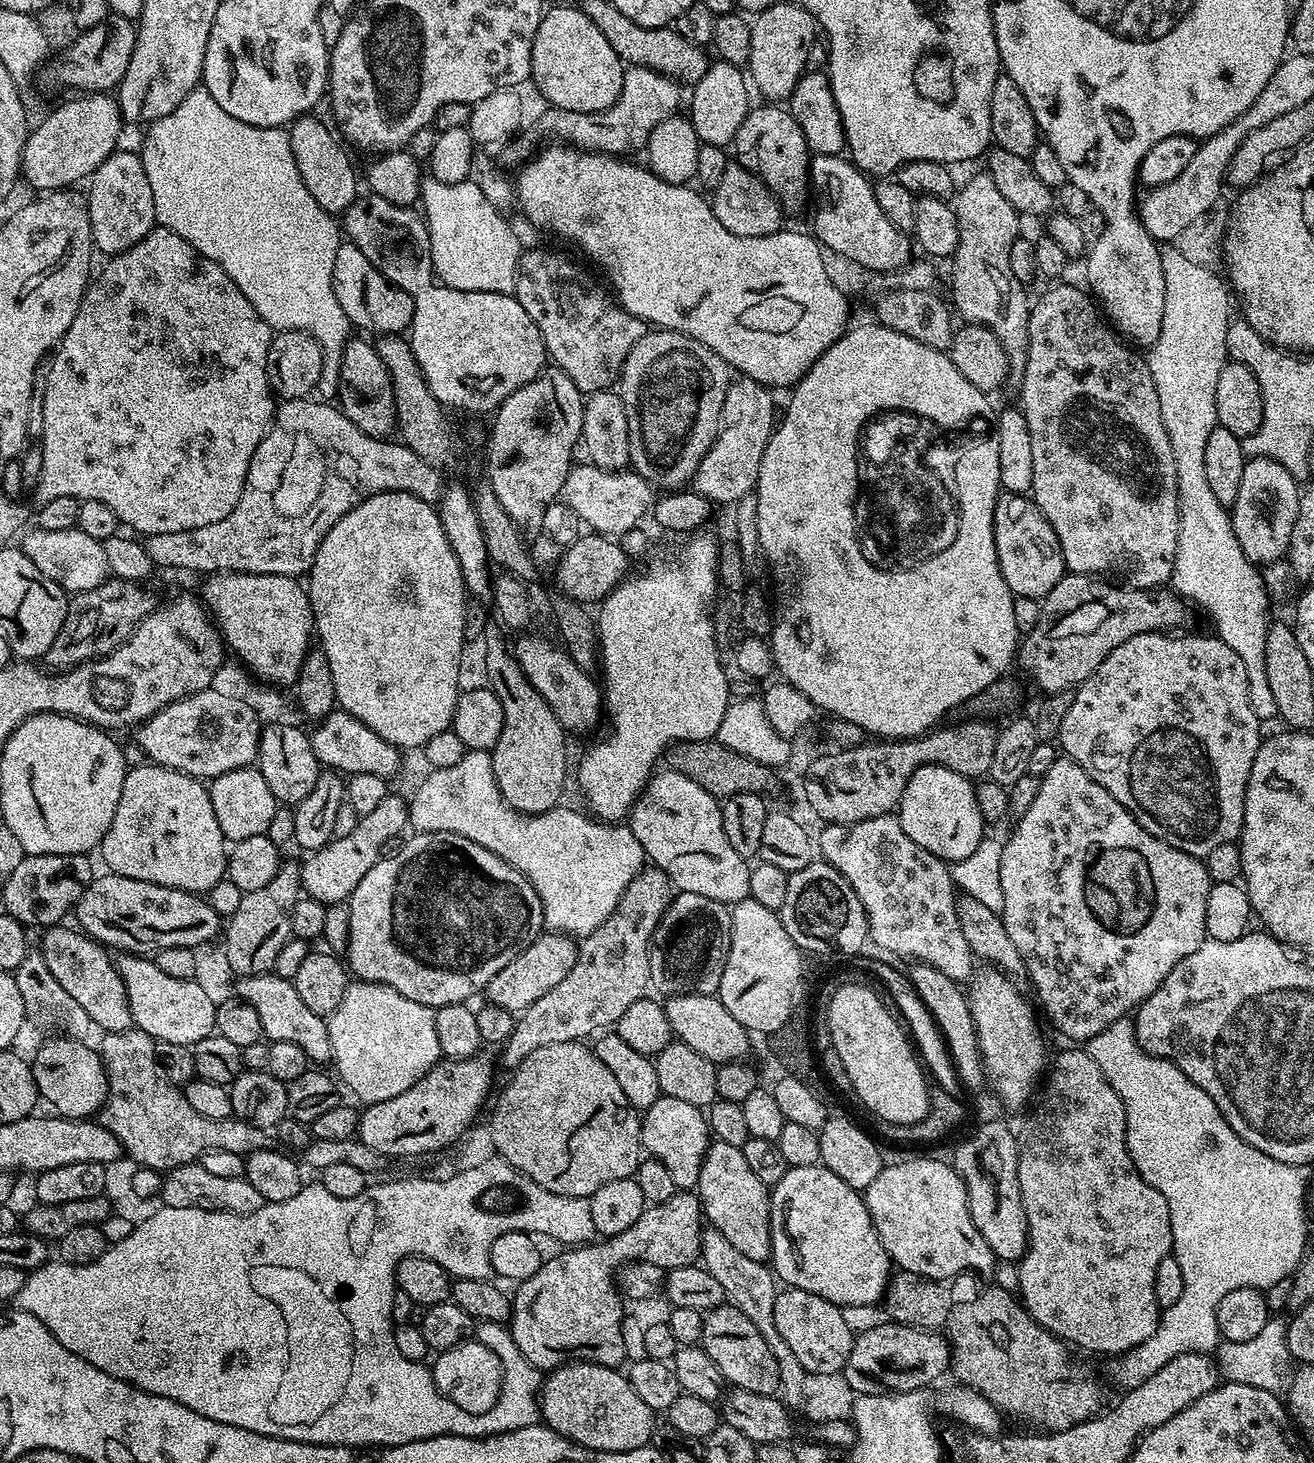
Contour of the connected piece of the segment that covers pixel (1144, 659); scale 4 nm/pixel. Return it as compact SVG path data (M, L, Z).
M1147 632L1134 634L1134 638L1126 638L1122 646L1118 646L1105 658L1102 666L1090 674L1090 678L1083 680L1072 692L1070 710L1066 710L1066 718L1062 718L1062 726L1058 733L1058 744L1063 755L1072 760L1098 786L1102 786L1138 823L1144 827L1154 838L1174 846L1191 856L1205 857L1214 850L1214 846L1222 846L1239 841L1240 831L1244 825L1244 799L1248 789L1248 779L1254 758L1258 754L1262 743L1260 728L1262 722L1254 714L1250 706L1248 693L1248 679L1246 666L1242 666L1242 658L1238 658L1236 648L1220 639L1215 634L1209 636L1180 636L1184 634L1169 634L1166 632Z

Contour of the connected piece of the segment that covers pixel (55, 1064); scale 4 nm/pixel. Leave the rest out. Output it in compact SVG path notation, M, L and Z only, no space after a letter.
M56 1034L53 1040L48 1040L40 1049L36 1052L36 1057L31 1057L30 1063L32 1065L32 1073L34 1074L34 1082L36 1083L36 1090L41 1101L49 1100L52 1103L51 1111L57 1116L64 1116L67 1120L86 1120L92 1117L95 1117L99 1113L100 1108L104 1104L104 1100L108 1097L108 1079L104 1073L104 1064L100 1060L99 1051L90 1049L87 1046L82 1046L82 1043L76 1042L71 1039L68 1035L65 1034Z

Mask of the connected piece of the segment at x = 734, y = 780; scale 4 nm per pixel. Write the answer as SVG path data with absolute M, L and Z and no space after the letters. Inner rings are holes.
M681 740L671 744L662 754L665 767L669 771L686 775L691 781L697 782L704 790L717 799L725 799L738 793L758 793L770 795L778 786L777 771L765 766L745 755L737 754L720 741L711 740Z

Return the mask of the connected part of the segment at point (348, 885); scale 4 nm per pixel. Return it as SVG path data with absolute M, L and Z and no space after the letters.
M389 794L386 798L382 798L382 803L376 809L370 810L370 814L357 819L350 834L337 836L317 852L311 853L307 857L308 861L303 861L300 870L303 891L320 900L325 906L347 901L358 886L358 882L366 878L366 870L373 868L384 856L387 840L400 836L403 828L409 827L408 805L409 801L403 795Z

